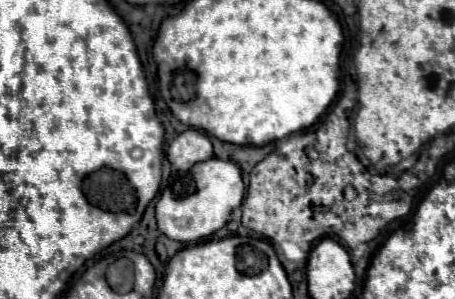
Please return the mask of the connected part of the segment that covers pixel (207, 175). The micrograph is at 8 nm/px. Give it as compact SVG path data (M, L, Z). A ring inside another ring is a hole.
M210 157L202 163L196 163L190 171L176 171L170 175L168 185L162 189L160 199L156 203L156 221L158 229L182 243L196 243L222 229L232 211L244 199L244 183L240 167L234 161L222 161L218 157Z

